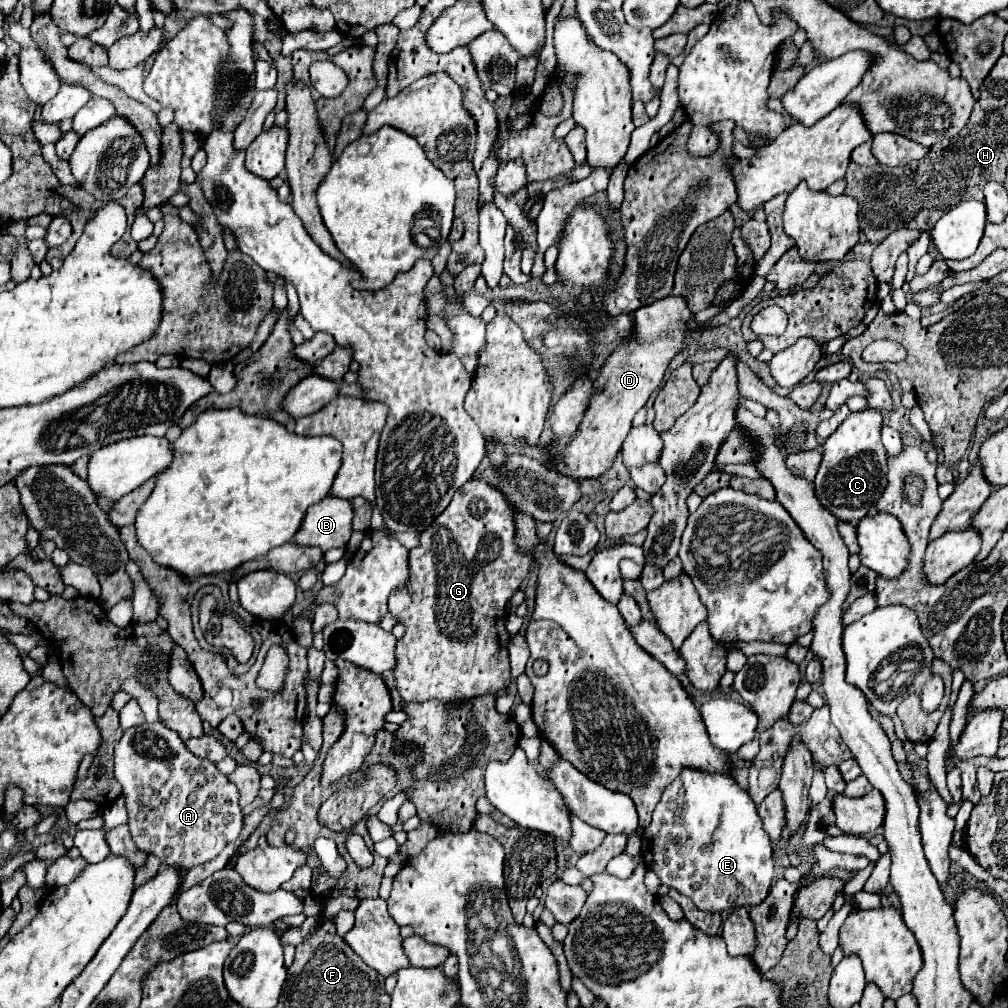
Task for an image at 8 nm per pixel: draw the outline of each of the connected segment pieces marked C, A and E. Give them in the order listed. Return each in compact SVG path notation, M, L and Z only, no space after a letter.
M870 408L850 414L824 442L822 464L814 478L816 496L842 522L866 516L886 488L886 448L880 442L880 428L882 414Z
M162 722L138 724L130 730L124 730L120 742L114 748L114 776L124 788L126 808L128 808L128 826L134 836L134 842L140 850L156 854L164 864L180 866L190 870L206 860L212 860L222 852L222 848L238 838L242 830L242 810L238 804L238 788L228 782L224 774L218 772L208 760L198 760L186 752L184 742L174 730L166 728Z
M682 770L682 774L664 790L660 804L654 810L652 816L652 824L644 830L644 838L642 838L642 856L644 862L650 870L654 870L660 878L662 884L666 884L668 888L676 888L682 896L688 896L696 908L706 910L706 912L724 912L728 908L736 908L736 906L756 906L762 904L770 892L772 886L772 876L774 876L774 864L772 864L772 846L770 846L770 838L766 836L764 828L762 828L762 820L756 812L756 804L750 800L748 792L744 792L738 782L732 776L726 774L716 774L716 776L708 776L704 772L694 772L694 770Z

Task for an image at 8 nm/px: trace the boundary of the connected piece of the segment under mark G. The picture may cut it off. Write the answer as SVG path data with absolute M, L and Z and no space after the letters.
M470 480L466 482L456 494L454 500L450 502L450 506L438 516L438 520L434 520L434 524L430 528L426 528L420 534L420 548L410 550L408 556L408 568L410 568L410 580L406 582L404 588L398 588L390 594L388 606L390 612L406 626L406 634L400 642L396 642L396 666L394 666L394 680L396 680L396 688L400 692L400 696L408 702L423 702L430 699L438 700L456 700L456 698L472 698L472 696L480 696L486 692L498 694L502 690L506 690L508 682L510 682L510 660L508 660L508 642L510 636L506 632L506 604L512 598L512 594L520 588L520 584L524 582L524 578L528 576L528 570L532 566L532 556L528 554L520 554L518 546L514 544L514 516L512 516L512 506L508 504L508 500L504 498L502 492L498 492L494 486L486 484L486 482L478 482L478 480Z

